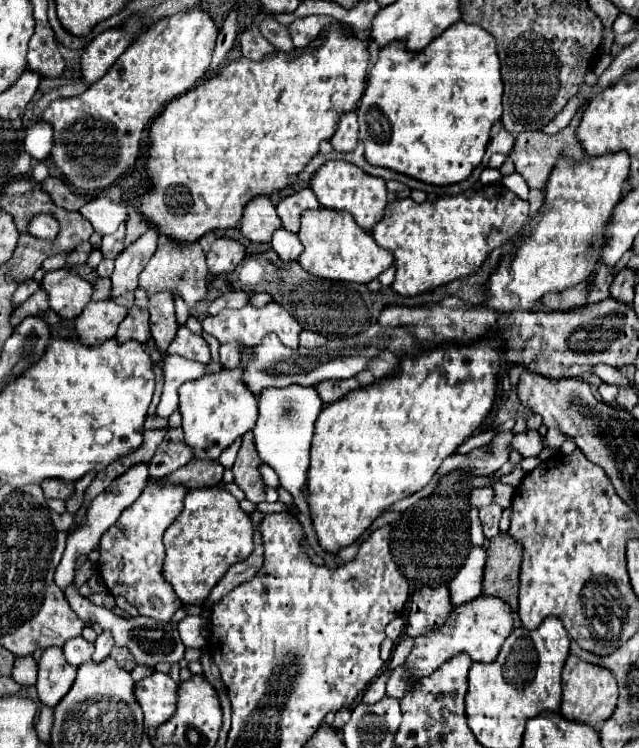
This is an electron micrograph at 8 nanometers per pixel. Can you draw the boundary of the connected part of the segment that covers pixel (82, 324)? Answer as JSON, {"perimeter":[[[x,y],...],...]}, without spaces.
{"perimeter":[[[112,299],[90,301],[82,315],[74,321],[76,337],[84,345],[100,345],[116,335],[116,329],[124,317],[126,307],[116,305]]]}

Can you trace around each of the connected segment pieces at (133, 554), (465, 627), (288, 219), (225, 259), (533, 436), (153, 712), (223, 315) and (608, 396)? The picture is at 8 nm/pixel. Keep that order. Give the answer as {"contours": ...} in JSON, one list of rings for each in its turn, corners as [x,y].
{"contours":[[[[148,485],[132,503],[132,507],[122,511],[116,527],[110,527],[100,541],[100,577],[106,589],[114,597],[122,595],[130,605],[138,609],[140,615],[152,617],[162,623],[168,623],[172,615],[182,607],[172,585],[168,585],[162,577],[162,535],[168,525],[172,525],[180,515],[184,495],[186,489],[182,485]]],[[[478,597],[470,603],[454,607],[452,615],[448,617],[448,623],[440,627],[440,633],[420,635],[414,639],[414,647],[404,661],[404,669],[406,669],[404,679],[410,679],[416,683],[432,675],[442,663],[446,663],[458,653],[466,653],[470,655],[472,661],[478,661],[478,663],[492,663],[496,655],[500,653],[504,639],[510,633],[512,633],[512,611],[502,599]]],[[[302,189],[302,191],[294,193],[294,195],[288,195],[276,207],[278,217],[282,221],[282,227],[286,231],[290,231],[290,233],[300,231],[300,215],[306,209],[320,209],[320,203],[318,203],[312,189]]],[[[216,239],[208,251],[208,271],[212,275],[232,273],[236,265],[244,259],[244,245],[232,239]]],[[[526,429],[522,433],[514,433],[514,439],[510,441],[510,449],[518,451],[522,457],[538,457],[542,451],[544,439],[538,435],[538,431]]],[[[154,671],[136,683],[136,699],[144,711],[144,727],[158,727],[170,719],[178,703],[178,683],[170,675]]],[[[268,303],[264,307],[252,307],[252,305],[246,305],[242,309],[222,309],[218,315],[214,317],[206,317],[202,321],[202,327],[208,335],[216,337],[220,341],[220,363],[222,367],[226,369],[234,369],[238,361],[234,361],[238,357],[236,353],[236,341],[242,341],[242,343],[258,343],[258,339],[264,337],[264,333],[276,333],[278,339],[290,347],[290,349],[296,349],[298,347],[298,335],[302,331],[300,323],[278,303]]],[[[601,382],[598,387],[598,392],[604,402],[612,404],[618,394],[618,388],[613,385]]]]}

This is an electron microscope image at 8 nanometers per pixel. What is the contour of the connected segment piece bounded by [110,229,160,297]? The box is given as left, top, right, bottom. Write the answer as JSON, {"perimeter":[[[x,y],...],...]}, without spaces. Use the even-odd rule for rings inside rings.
{"perimeter":[[[148,229],[136,243],[124,249],[116,257],[116,269],[112,273],[112,293],[110,297],[124,295],[126,291],[136,291],[138,289],[138,277],[140,271],[144,271],[150,255],[156,251],[160,243],[160,235],[154,229]]]}

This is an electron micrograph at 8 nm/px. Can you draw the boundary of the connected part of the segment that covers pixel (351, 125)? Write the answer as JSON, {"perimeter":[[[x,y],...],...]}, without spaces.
{"perimeter":[[[352,111],[352,113],[340,115],[338,129],[332,135],[332,139],[330,139],[332,149],[338,151],[338,153],[348,153],[348,151],[354,151],[356,141],[358,141],[358,121],[356,121],[356,113]]]}

